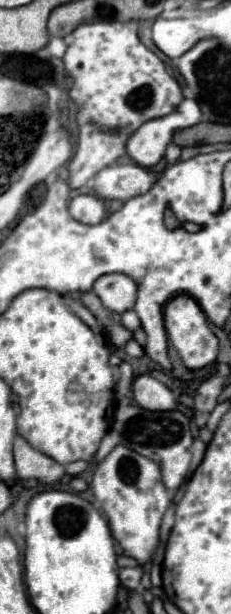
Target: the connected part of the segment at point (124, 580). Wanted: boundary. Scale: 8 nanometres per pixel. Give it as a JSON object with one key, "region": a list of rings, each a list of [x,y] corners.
{"region":[[[143,567],[119,569],[119,581],[125,589],[137,589],[137,585],[141,581],[141,575],[143,575]]]}

